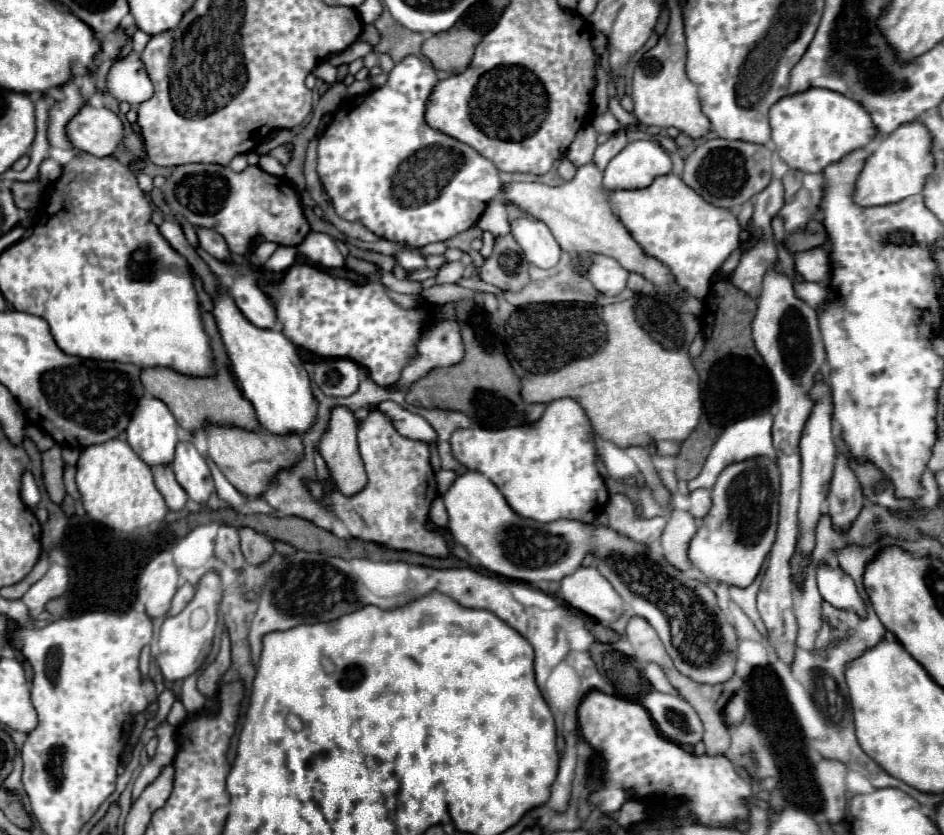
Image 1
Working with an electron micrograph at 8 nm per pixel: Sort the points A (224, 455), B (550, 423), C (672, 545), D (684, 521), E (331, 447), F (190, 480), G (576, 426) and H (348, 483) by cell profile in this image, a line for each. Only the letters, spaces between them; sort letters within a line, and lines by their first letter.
A
B G
C D
E H
F

